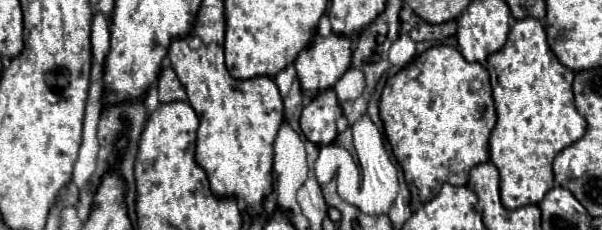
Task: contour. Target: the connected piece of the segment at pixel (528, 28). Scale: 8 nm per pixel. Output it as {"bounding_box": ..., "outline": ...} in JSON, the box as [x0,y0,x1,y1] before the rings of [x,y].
{"bounding_box":[487,17,585,209],"outline":[[[533,17],[515,21],[505,47],[487,59],[487,71],[491,75],[492,95],[497,109],[497,125],[489,137],[489,157],[499,169],[501,203],[507,209],[531,203],[537,205],[553,187],[555,155],[585,135],[585,119],[577,113],[573,101],[573,71],[557,61],[555,53],[547,45],[545,27]]]}

